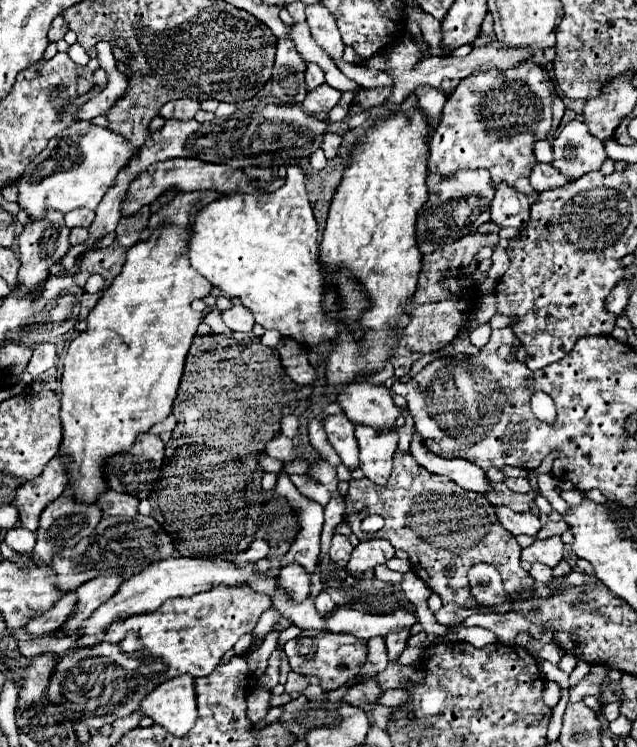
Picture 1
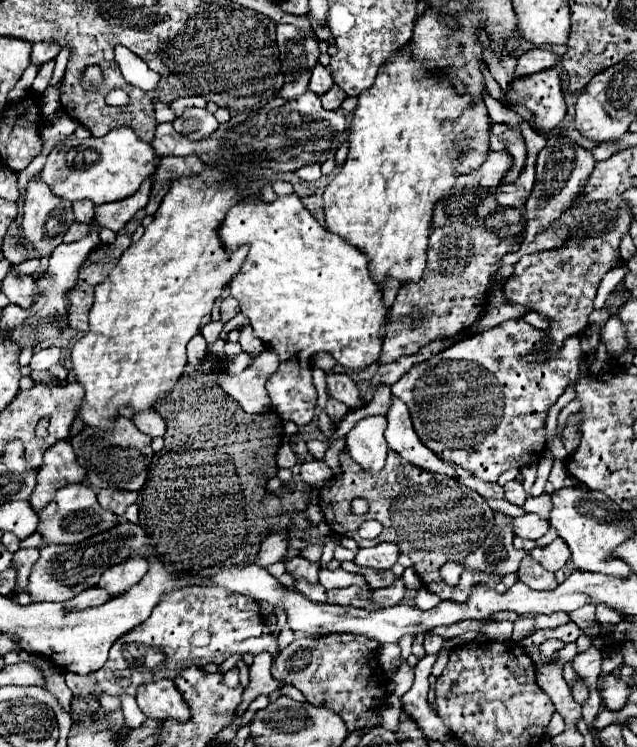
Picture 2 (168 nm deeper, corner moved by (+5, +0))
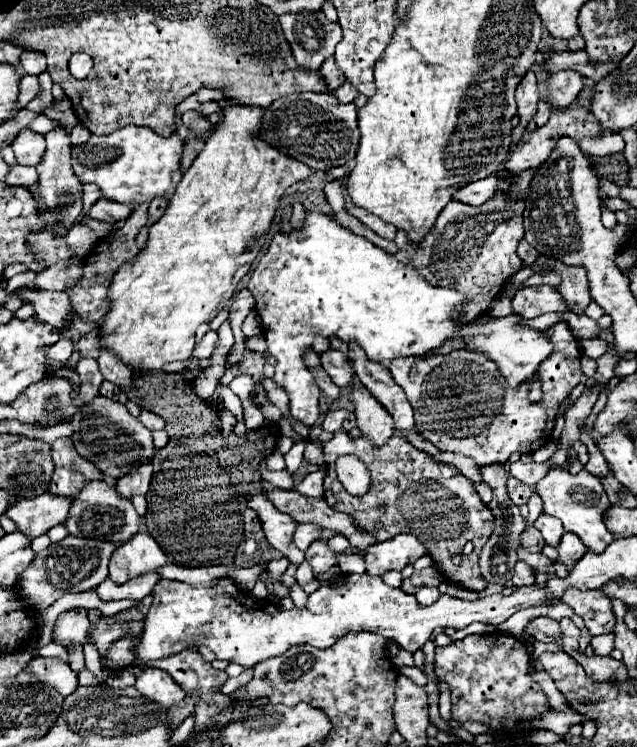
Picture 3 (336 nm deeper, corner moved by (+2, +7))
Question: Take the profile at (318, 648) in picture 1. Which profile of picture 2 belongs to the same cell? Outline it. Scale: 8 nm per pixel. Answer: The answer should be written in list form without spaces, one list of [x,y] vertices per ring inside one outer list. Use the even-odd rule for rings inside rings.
[[[324,635],[324,637],[302,637],[292,641],[280,651],[274,661],[272,673],[280,685],[292,683],[302,691],[310,705],[322,705],[334,709],[350,731],[370,729],[378,725],[378,713],[384,705],[386,683],[382,669],[378,669],[376,651],[378,643],[368,637],[350,635]]]

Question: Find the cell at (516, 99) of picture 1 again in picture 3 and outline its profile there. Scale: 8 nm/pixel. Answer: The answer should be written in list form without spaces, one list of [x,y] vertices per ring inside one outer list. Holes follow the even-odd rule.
[[[571,70],[555,72],[549,74],[545,84],[549,86],[549,102],[555,108],[561,108],[573,104],[573,100],[579,96],[579,92],[583,90],[583,76]]]

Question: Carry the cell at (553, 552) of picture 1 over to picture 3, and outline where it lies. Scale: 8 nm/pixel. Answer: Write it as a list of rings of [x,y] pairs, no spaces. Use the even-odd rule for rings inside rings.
[[[567,532],[561,538],[561,544],[557,546],[559,552],[559,562],[563,562],[565,566],[573,566],[577,560],[581,560],[581,556],[587,552],[585,544],[571,532]]]

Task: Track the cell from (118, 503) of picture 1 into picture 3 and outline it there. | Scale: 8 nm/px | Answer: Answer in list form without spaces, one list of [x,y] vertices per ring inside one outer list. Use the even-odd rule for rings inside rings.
[[[145,464],[139,470],[121,476],[117,482],[117,492],[125,498],[133,498],[135,494],[147,494],[151,476],[153,476],[153,468],[151,468],[151,464]]]

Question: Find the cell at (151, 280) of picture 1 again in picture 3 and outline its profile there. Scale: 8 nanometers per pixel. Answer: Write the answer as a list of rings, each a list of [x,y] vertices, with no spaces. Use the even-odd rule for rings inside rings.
[[[227,104],[223,108],[223,122],[219,122],[219,126],[213,130],[213,134],[207,138],[205,142],[205,148],[201,150],[201,154],[193,160],[191,168],[183,174],[183,182],[177,186],[175,190],[175,196],[173,200],[169,202],[169,208],[165,210],[163,218],[153,224],[149,228],[149,240],[147,240],[147,248],[139,252],[139,256],[135,258],[135,262],[127,264],[125,268],[121,266],[121,270],[117,270],[117,274],[113,276],[113,284],[109,288],[109,298],[111,298],[111,310],[107,312],[105,316],[105,324],[101,326],[101,336],[99,340],[105,342],[105,348],[117,352],[121,356],[121,360],[135,368],[135,370],[161,370],[167,362],[175,362],[175,360],[189,360],[193,348],[195,348],[195,332],[201,324],[207,324],[211,322],[223,308],[225,304],[231,300],[233,292],[237,290],[237,284],[241,282],[241,278],[251,270],[257,254],[263,250],[265,246],[265,236],[273,224],[273,218],[275,218],[275,212],[279,208],[277,200],[285,194],[285,190],[295,184],[295,182],[301,182],[305,180],[307,176],[311,176],[311,170],[309,166],[297,162],[295,158],[289,158],[287,154],[279,152],[277,148],[273,148],[271,144],[267,144],[265,140],[261,142],[257,138],[259,130],[261,130],[261,120],[263,120],[263,108],[259,106],[241,106],[241,104]]]

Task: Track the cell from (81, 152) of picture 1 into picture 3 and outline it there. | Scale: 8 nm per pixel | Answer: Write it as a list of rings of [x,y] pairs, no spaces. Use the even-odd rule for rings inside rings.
[[[125,126],[123,130],[115,130],[109,136],[91,136],[87,144],[75,146],[71,152],[71,164],[83,184],[97,184],[103,196],[109,200],[141,204],[151,202],[153,198],[165,198],[169,202],[183,178],[181,154],[183,140],[179,134],[163,138],[147,128]]]

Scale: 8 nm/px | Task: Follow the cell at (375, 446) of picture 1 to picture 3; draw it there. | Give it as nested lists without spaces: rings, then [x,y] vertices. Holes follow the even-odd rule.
[[[361,384],[351,386],[349,400],[355,406],[353,414],[357,418],[357,428],[363,432],[363,438],[369,438],[377,446],[383,446],[383,442],[391,438],[395,430],[395,424],[389,412]]]

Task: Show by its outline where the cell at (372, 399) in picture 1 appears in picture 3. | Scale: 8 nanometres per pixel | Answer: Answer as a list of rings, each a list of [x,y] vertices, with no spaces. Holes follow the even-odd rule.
[[[325,350],[321,354],[321,366],[325,368],[325,372],[331,376],[331,380],[343,388],[343,386],[351,386],[351,380],[353,380],[353,368],[347,360],[347,356],[339,350]]]

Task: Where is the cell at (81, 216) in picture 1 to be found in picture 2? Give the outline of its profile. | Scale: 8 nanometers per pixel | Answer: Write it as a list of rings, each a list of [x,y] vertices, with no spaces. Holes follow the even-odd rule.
[[[74,201],[72,211],[78,223],[90,223],[94,219],[94,205],[90,201]]]

